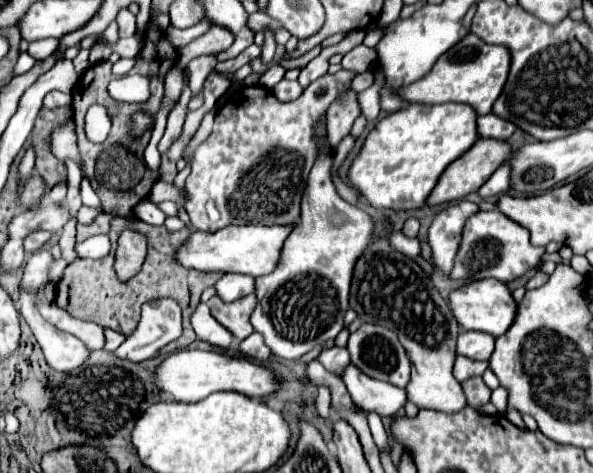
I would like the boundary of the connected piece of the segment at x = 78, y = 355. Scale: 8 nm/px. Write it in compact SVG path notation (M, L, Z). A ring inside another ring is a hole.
M23 299L21 303L25 303L25 305L21 305L21 315L29 323L35 339L39 341L39 345L45 353L45 361L49 363L51 369L61 371L61 373L71 373L89 359L89 349L81 339L49 325L37 313L31 299Z

